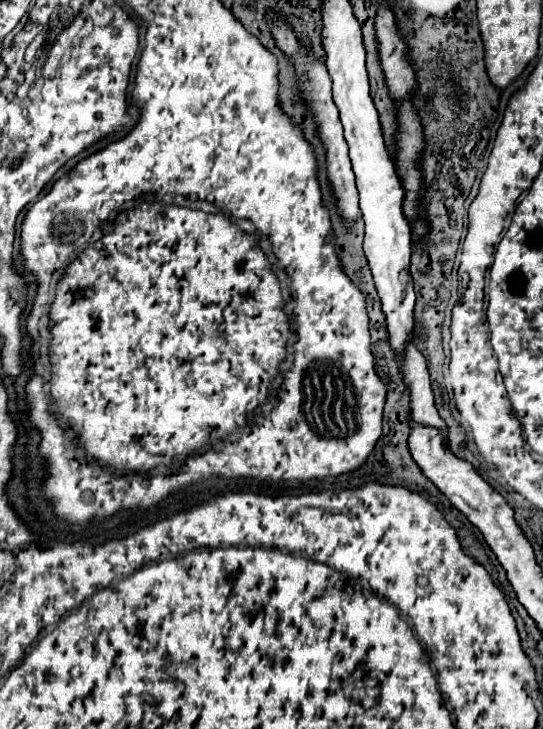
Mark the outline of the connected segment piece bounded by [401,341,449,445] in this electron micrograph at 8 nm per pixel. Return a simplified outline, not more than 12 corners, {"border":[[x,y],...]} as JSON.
{"border":[[403,349],[403,381],[411,391],[411,419],[435,427],[447,441],[447,425],[435,409],[423,353]]}

